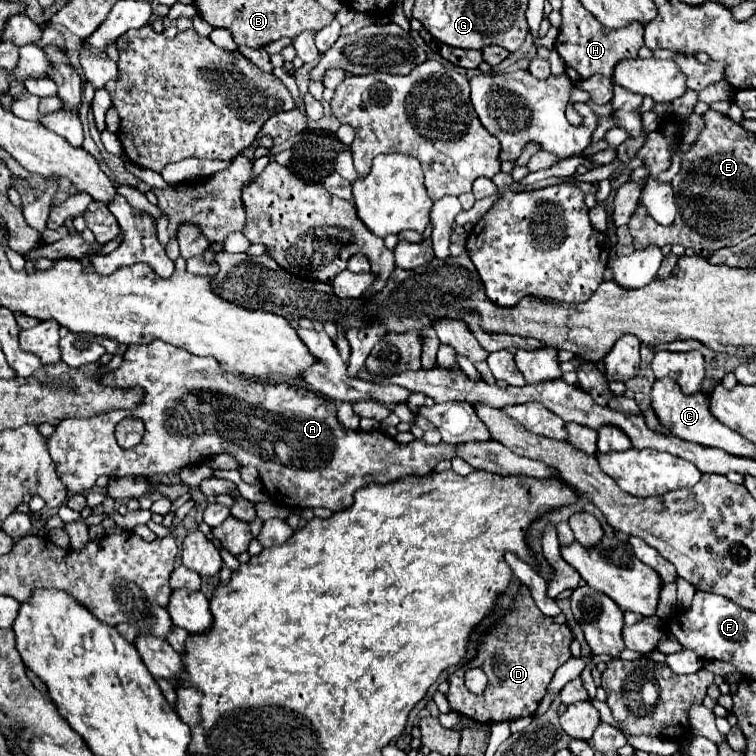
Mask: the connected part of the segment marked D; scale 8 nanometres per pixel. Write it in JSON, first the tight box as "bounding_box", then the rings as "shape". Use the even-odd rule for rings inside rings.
{"bounding_box":[446,584,570,724],"shape":[[[522,584],[514,596],[514,608],[506,612],[496,626],[486,630],[476,648],[476,656],[448,676],[450,690],[446,698],[450,710],[482,724],[534,716],[538,704],[548,692],[548,684],[556,668],[570,658],[570,642],[570,628],[556,624],[550,616],[544,616],[534,604],[528,586]],[[480,666],[488,676],[488,684],[486,690],[476,696],[464,686],[464,670]]]}

